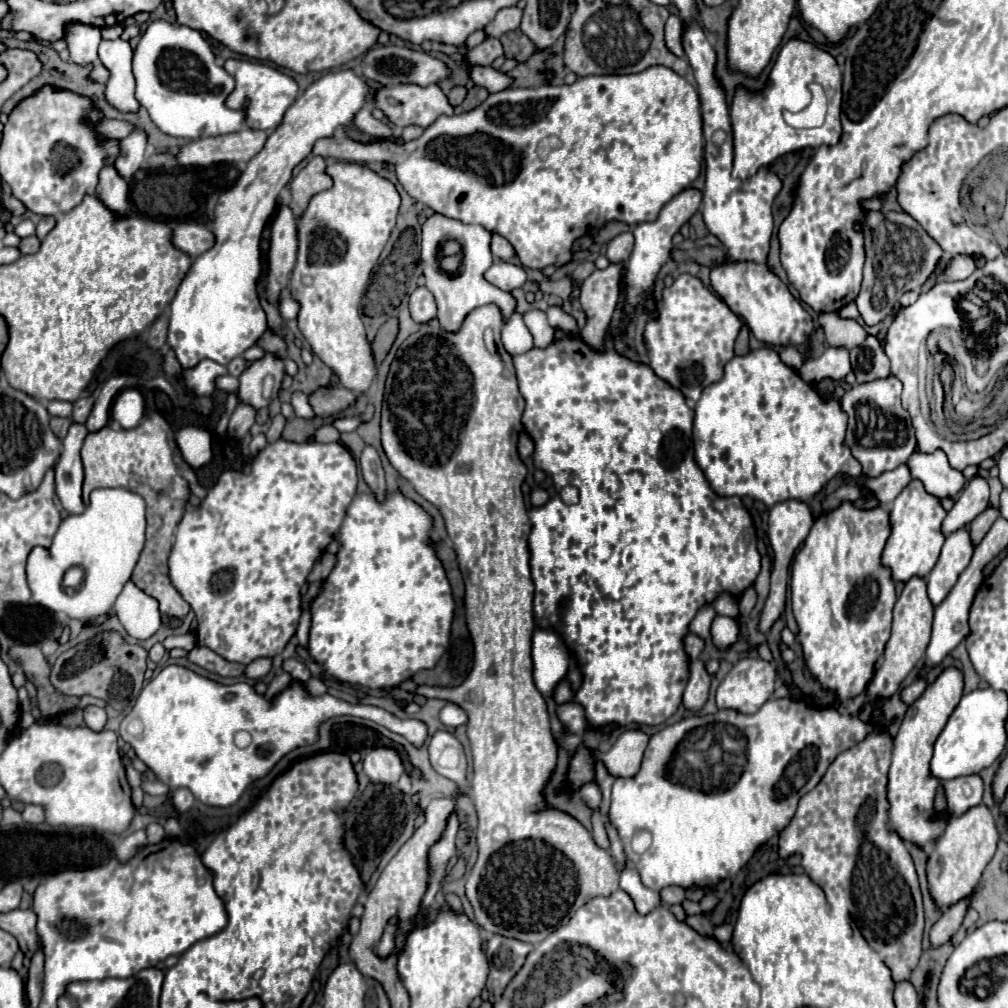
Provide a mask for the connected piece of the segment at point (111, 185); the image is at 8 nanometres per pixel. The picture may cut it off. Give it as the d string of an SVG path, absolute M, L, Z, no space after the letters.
M102 168L100 184L96 188L96 198L104 202L104 206L114 212L118 218L130 214L128 210L128 182L112 168Z

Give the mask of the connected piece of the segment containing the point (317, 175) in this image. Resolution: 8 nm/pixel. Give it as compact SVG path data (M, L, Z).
M314 156L308 160L308 166L304 170L300 170L292 182L290 182L290 192L292 192L292 200L290 200L290 208L296 216L302 214L302 210L306 208L308 200L316 194L316 192L322 192L326 188L332 186L332 180L330 176L324 174L324 158L320 156Z

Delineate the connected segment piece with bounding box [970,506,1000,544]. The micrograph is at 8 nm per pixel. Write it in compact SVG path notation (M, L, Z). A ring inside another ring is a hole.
M988 506L972 524L970 524L970 534L972 534L972 542L978 544L986 532L990 530L990 526L994 524L994 520L1000 516L1000 510L994 508L994 506Z

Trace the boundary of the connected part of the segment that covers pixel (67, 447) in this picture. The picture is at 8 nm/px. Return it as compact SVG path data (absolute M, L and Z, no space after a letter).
M70 424L70 430L64 438L64 450L60 460L54 468L54 482L56 482L56 496L60 498L62 508L68 514L80 514L84 510L82 504L82 462L80 462L80 448L88 434L86 424Z

